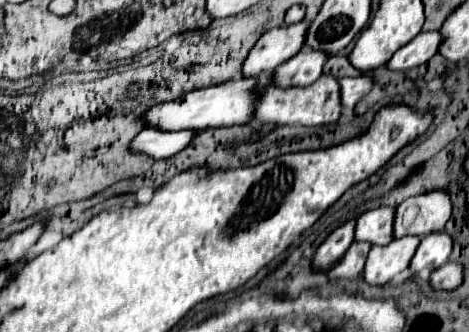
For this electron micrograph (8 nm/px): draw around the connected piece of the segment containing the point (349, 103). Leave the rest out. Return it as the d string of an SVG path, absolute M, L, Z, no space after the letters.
M357 76L357 78L339 78L341 86L341 104L345 110L353 110L355 104L371 90L373 80L367 76Z

